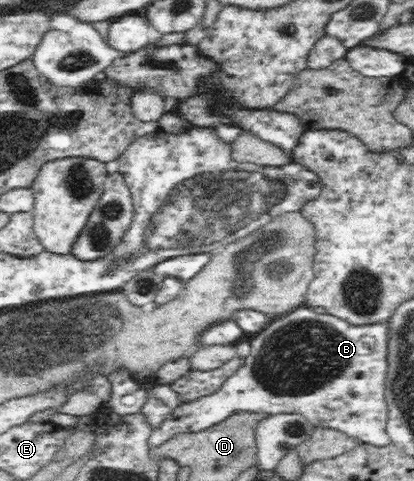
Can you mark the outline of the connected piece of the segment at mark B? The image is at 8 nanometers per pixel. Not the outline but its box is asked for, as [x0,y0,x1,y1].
[148,306,391,450]

